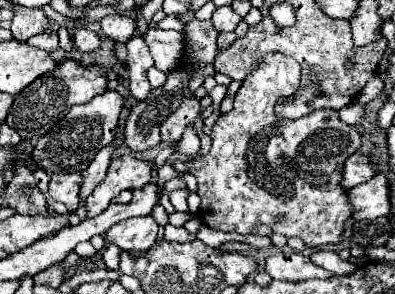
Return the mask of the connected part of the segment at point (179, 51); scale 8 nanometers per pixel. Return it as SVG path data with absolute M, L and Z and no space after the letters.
M149 29L145 35L147 45L151 47L155 67L163 73L177 71L183 67L185 57L185 37L179 31L163 31L163 29Z

